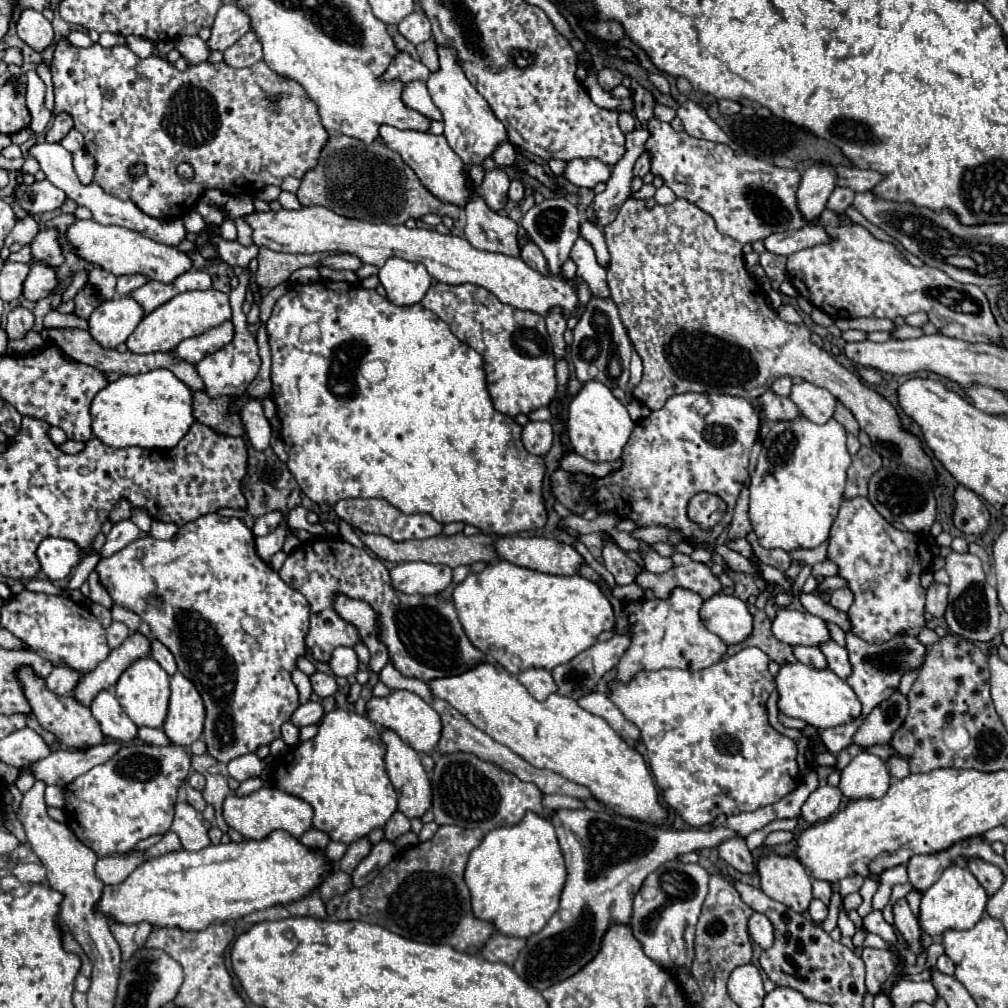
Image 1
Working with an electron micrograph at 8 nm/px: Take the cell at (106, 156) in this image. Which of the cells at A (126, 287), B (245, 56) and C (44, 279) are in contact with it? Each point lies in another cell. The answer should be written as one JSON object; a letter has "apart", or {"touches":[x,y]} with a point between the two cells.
{"A":"apart","B":{"touches":[243,66]},"C":"apart"}

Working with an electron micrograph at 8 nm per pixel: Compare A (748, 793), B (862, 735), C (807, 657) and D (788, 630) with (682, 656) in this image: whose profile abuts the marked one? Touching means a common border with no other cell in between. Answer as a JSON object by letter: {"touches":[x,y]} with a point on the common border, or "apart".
{"A":{"touches":[667,667]},"B":"apart","C":"apart","D":"apart"}

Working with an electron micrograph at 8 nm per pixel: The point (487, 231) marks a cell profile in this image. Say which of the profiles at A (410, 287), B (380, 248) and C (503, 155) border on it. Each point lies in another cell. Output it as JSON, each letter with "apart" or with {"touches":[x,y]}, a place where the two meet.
{"A":"apart","B":{"touches":[489,250]},"C":"apart"}

